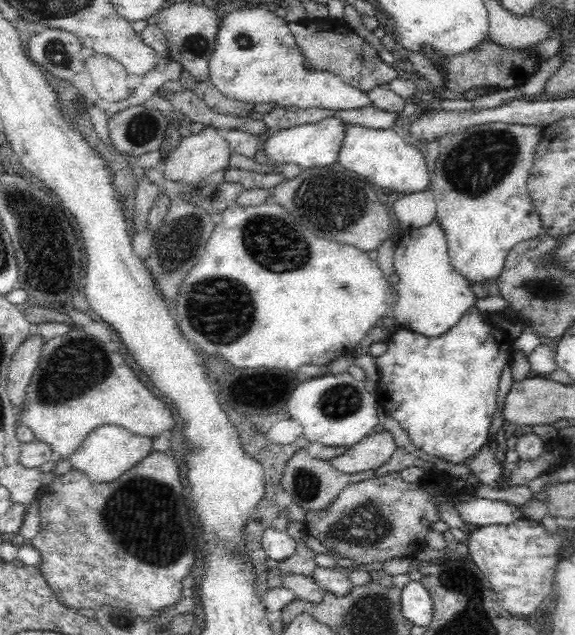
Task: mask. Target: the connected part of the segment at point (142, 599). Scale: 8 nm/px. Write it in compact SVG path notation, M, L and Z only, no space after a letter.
M152 451L131 470L106 483L94 483L84 472L72 468L43 486L38 501L39 533L28 543L38 549L42 560L38 568L57 601L75 611L112 605L133 610L148 619L181 599L182 580L200 563L197 522L192 510L188 510L188 494L184 494L184 482L180 482L180 466L168 452Z

